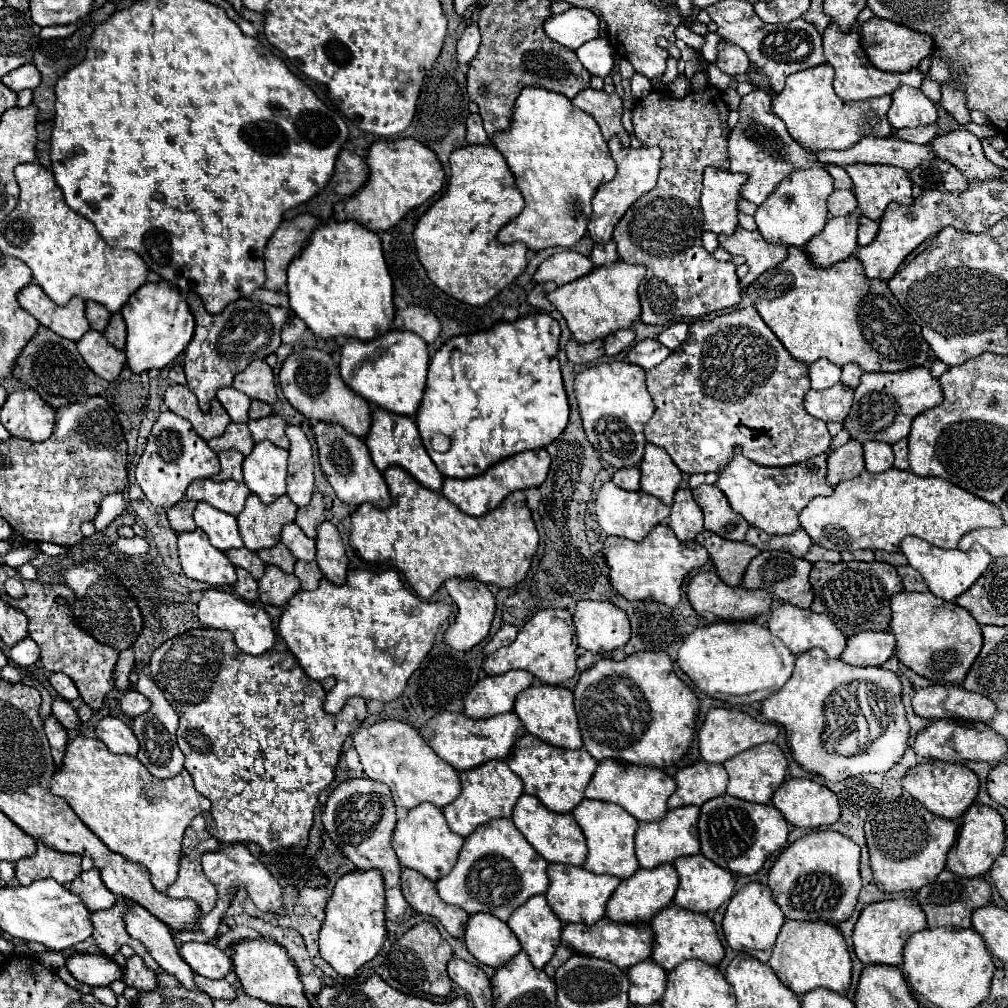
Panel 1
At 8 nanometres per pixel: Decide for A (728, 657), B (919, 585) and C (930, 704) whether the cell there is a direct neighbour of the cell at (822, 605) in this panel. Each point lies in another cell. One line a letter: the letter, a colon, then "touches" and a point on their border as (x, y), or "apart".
A: apart
B: touches (900, 578)
C: apart

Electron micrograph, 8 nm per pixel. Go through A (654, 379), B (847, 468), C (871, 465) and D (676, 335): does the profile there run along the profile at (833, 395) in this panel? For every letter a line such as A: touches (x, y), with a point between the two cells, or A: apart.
A: touches (808, 412)
B: apart
C: apart
D: apart

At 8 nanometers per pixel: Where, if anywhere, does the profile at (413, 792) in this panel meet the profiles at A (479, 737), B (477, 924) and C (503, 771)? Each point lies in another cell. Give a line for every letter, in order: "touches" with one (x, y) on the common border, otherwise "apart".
A: touches (436, 752)
B: apart
C: touches (459, 792)

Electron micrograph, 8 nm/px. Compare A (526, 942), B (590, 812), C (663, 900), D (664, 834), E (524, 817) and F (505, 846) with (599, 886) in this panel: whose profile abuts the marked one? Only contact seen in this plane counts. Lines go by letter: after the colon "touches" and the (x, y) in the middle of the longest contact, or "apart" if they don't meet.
A: touches (552, 910)
B: touches (601, 873)
C: touches (610, 896)
D: apart
E: touches (565, 863)
F: touches (548, 878)

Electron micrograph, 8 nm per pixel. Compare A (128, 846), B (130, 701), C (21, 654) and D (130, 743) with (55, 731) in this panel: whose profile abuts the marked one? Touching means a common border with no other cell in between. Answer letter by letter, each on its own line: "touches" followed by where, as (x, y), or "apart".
A: touches (64, 754)
B: apart
C: apart
D: apart

